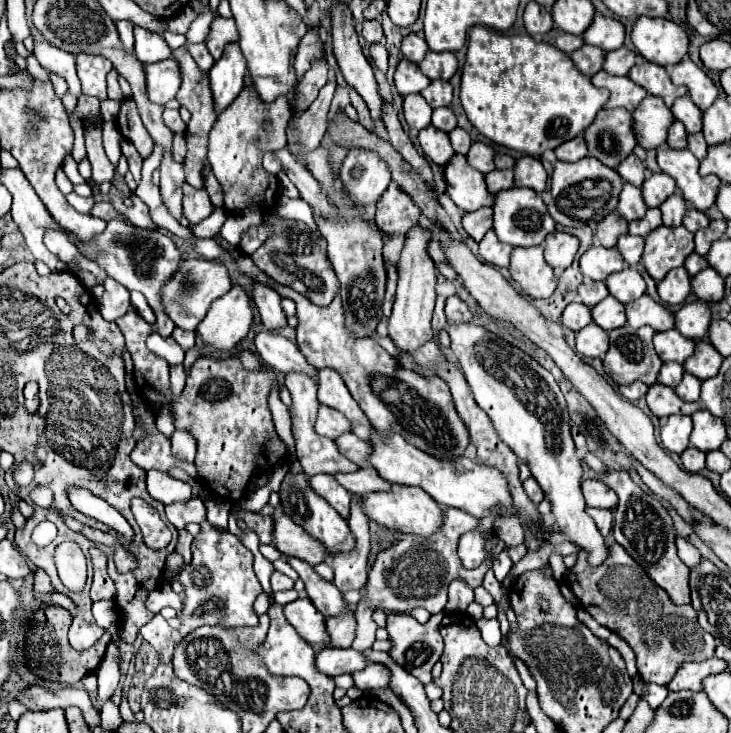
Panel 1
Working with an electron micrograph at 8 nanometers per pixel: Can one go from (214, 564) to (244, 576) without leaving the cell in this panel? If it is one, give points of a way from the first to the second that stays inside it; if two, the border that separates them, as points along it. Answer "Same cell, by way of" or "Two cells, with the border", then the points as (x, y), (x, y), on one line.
Same cell, by way of (231, 564)

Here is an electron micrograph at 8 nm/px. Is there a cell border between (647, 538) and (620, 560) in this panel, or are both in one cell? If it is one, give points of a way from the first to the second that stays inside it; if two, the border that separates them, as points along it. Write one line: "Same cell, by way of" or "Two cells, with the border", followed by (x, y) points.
Two cells, with the border (616, 542), (646, 570), (646, 573), (648, 573), (656, 585), (666, 590), (666, 593), (668, 593), (674, 603), (678, 605), (691, 604)

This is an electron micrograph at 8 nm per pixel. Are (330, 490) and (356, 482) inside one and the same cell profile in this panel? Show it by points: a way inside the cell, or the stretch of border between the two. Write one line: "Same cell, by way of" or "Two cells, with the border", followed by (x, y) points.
Two cells, with the border (332, 474), (333, 480), (336, 480), (340, 485), (342, 485), (342, 487), (345, 487), (351, 494)

